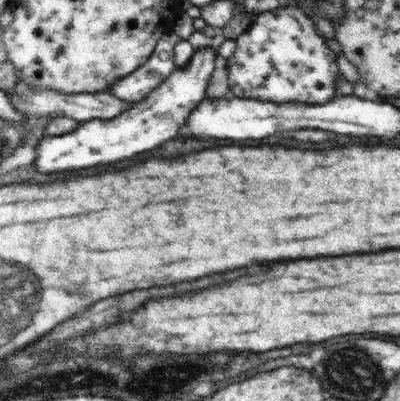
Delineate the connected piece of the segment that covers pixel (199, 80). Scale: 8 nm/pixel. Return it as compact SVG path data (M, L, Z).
M208 47L196 49L186 66L177 67L160 86L156 86L144 100L134 104L112 120L84 121L72 132L60 136L42 137L37 144L38 156L31 168L42 174L70 172L94 168L100 164L120 162L140 152L154 150L160 144L177 138L194 108L205 98L206 87L219 52Z

